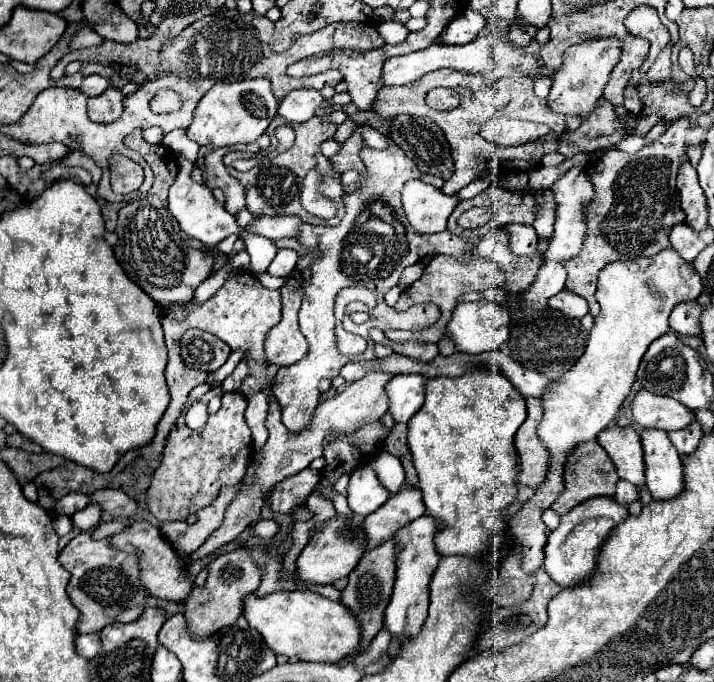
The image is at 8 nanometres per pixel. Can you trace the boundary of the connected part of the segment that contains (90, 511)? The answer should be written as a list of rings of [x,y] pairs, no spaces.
[[[88,505],[86,509],[82,509],[82,511],[76,511],[74,515],[72,515],[72,523],[74,523],[74,527],[76,529],[80,529],[80,531],[90,531],[90,529],[94,529],[96,525],[98,525],[98,521],[100,521],[100,509],[98,509],[98,505]]]

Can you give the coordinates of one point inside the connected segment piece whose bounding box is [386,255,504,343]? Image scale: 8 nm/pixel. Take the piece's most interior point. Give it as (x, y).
(446, 278)

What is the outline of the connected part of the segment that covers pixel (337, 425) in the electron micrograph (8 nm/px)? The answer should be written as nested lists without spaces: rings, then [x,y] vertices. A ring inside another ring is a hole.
[[[370,371],[364,379],[360,379],[360,381],[356,381],[356,383],[350,383],[350,385],[346,385],[338,395],[334,395],[334,397],[330,397],[330,399],[324,399],[318,407],[316,407],[316,413],[314,413],[314,419],[310,421],[310,425],[306,427],[306,429],[302,429],[300,433],[290,433],[284,425],[282,425],[282,421],[280,421],[280,409],[278,409],[278,401],[274,399],[274,395],[270,393],[270,407],[268,407],[268,417],[266,417],[266,429],[268,429],[268,441],[266,441],[266,445],[262,447],[262,449],[258,449],[256,453],[258,453],[258,465],[256,465],[256,473],[254,473],[254,479],[250,481],[250,483],[246,483],[246,485],[242,485],[242,489],[236,493],[236,497],[232,499],[232,503],[228,505],[228,509],[226,509],[226,513],[224,513],[224,521],[222,521],[222,525],[206,539],[206,543],[202,543],[202,547],[200,549],[196,549],[194,553],[190,553],[190,555],[186,555],[184,557],[184,561],[182,563],[186,563],[186,567],[190,565],[190,563],[194,563],[194,561],[198,561],[198,559],[202,559],[202,557],[208,557],[210,553],[214,553],[214,551],[218,551],[222,545],[226,545],[226,543],[230,543],[232,539],[236,539],[246,527],[250,527],[252,523],[256,523],[258,519],[260,519],[260,509],[262,509],[262,505],[264,505],[264,499],[272,493],[272,489],[280,483],[280,481],[284,481],[284,479],[288,479],[288,477],[292,477],[292,475],[296,475],[296,473],[300,473],[302,469],[306,469],[314,459],[318,459],[318,457],[322,457],[322,451],[324,451],[324,447],[326,447],[326,443],[328,441],[332,441],[334,437],[342,437],[342,435],[348,435],[348,433],[354,433],[354,431],[358,431],[360,427],[364,427],[364,425],[368,425],[368,423],[374,423],[374,421],[378,421],[384,413],[386,413],[386,409],[388,409],[388,401],[386,401],[386,393],[384,393],[384,385],[386,385],[386,381],[388,381],[388,377],[392,377],[390,373],[382,373],[382,371]]]

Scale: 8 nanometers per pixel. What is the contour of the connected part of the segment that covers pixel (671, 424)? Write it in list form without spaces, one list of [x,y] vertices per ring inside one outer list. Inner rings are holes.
[[[640,389],[632,399],[632,417],[638,427],[654,427],[668,433],[694,421],[694,413],[682,403],[654,395],[646,389]]]

